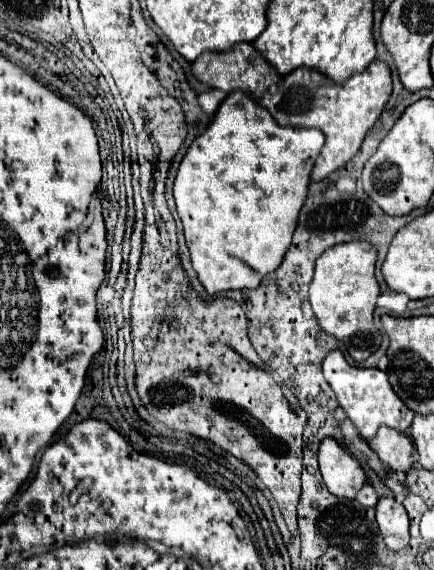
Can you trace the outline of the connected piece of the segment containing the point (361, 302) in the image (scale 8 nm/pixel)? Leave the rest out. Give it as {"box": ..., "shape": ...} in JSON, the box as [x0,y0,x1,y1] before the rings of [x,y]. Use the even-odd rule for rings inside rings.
{"box":[309,241,379,363],"shape":[[[351,241],[335,245],[317,259],[315,275],[309,285],[309,303],[321,329],[337,337],[357,363],[365,361],[375,351],[379,337],[377,327],[373,323],[375,299],[379,295],[379,283],[375,279],[375,261],[377,251],[367,241]]]}

